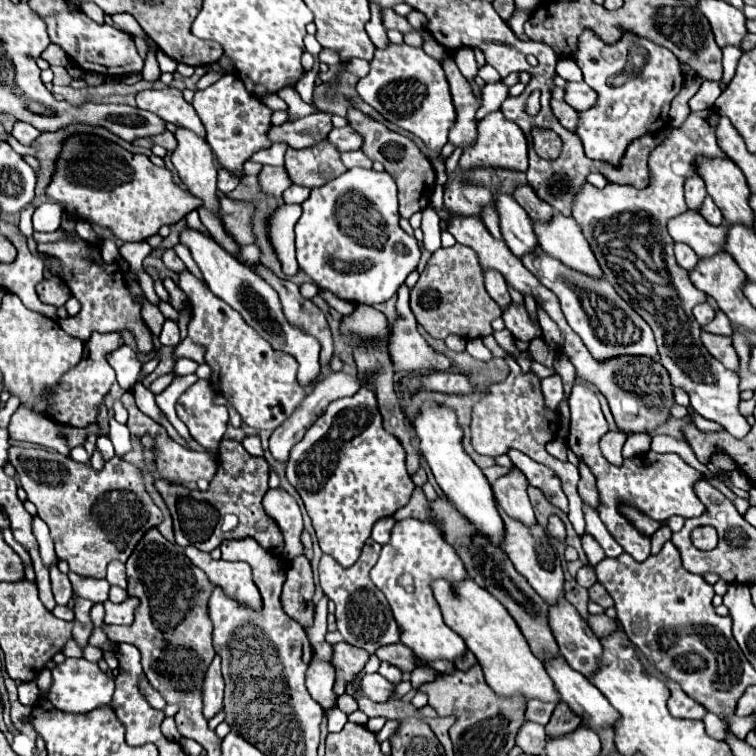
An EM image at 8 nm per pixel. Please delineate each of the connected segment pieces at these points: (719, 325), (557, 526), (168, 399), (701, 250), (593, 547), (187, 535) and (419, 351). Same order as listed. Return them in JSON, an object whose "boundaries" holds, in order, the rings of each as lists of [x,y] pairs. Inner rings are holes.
{"boundaries":[[[[716,311],[716,317],[702,329],[708,333],[716,333],[716,335],[732,335],[734,333],[730,319],[722,311]]],[[[550,515],[550,519],[548,519],[548,533],[552,535],[552,537],[556,537],[556,539],[560,539],[560,541],[564,541],[566,539],[566,531],[564,531],[564,523],[558,519],[558,515]]],[[[196,375],[174,377],[174,381],[172,381],[172,383],[170,383],[160,395],[156,395],[156,403],[158,403],[158,407],[162,409],[162,413],[168,417],[168,421],[174,425],[174,429],[178,431],[178,435],[180,435],[186,443],[192,441],[192,435],[188,433],[188,427],[178,419],[178,415],[176,415],[176,411],[174,411],[174,405],[176,405],[176,401],[178,401],[182,389],[190,387],[194,381],[198,381]]],[[[686,211],[668,221],[668,233],[674,241],[690,245],[700,259],[710,259],[724,251],[728,227],[714,227],[700,213]]],[[[588,533],[582,535],[582,547],[584,547],[584,551],[586,551],[588,561],[590,561],[592,567],[594,567],[598,561],[602,561],[602,557],[604,557],[604,549],[602,549],[600,543],[598,543],[594,537],[590,537]]],[[[222,441],[218,449],[218,473],[214,475],[210,489],[200,491],[200,489],[186,489],[182,485],[168,483],[164,479],[156,479],[156,489],[166,501],[172,519],[174,519],[174,533],[176,533],[176,543],[182,547],[196,545],[202,551],[212,551],[220,545],[224,539],[242,539],[242,537],[254,537],[266,551],[270,553],[282,553],[284,549],[284,539],[274,523],[264,509],[262,509],[262,497],[268,489],[268,463],[264,457],[254,457],[250,455],[242,443],[238,441]],[[232,513],[238,517],[238,527],[232,529],[232,533],[224,533],[220,525],[220,517]],[[260,521],[266,521],[266,529],[260,529]]],[[[400,285],[398,289],[398,313],[400,319],[392,323],[390,337],[390,357],[394,363],[394,371],[420,371],[420,369],[448,369],[452,363],[436,353],[424,337],[416,329],[416,319],[408,307],[408,285]]]]}

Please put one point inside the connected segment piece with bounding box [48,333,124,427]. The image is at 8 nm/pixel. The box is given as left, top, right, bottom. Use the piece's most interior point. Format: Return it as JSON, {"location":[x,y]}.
{"location":[75,400]}

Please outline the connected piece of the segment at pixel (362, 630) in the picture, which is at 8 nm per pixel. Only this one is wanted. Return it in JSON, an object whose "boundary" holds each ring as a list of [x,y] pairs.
{"boundary":[[[368,539],[362,549],[360,559],[348,569],[340,567],[330,555],[322,555],[322,559],[320,559],[320,585],[322,585],[324,593],[336,603],[338,631],[342,633],[346,643],[362,647],[368,653],[374,653],[374,649],[396,643],[400,639],[400,631],[392,617],[386,597],[376,589],[376,585],[368,577],[368,571],[372,569],[372,565],[376,563],[376,559],[380,555],[380,549],[382,549],[382,545]]]}

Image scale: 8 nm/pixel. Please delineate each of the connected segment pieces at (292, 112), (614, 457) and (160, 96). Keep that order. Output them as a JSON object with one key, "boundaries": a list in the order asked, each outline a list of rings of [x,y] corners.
{"boundaries":[[[[284,89],[282,93],[278,93],[286,103],[288,103],[288,117],[290,119],[298,119],[298,117],[304,117],[304,115],[310,115],[310,113],[316,113],[320,111],[318,107],[310,105],[310,103],[304,103],[300,99],[298,93],[294,93],[292,89]]],[[[608,431],[608,433],[600,439],[602,455],[604,455],[612,465],[622,465],[622,445],[624,445],[626,437],[628,437],[626,433]]],[[[166,87],[162,91],[156,89],[146,89],[136,93],[136,105],[140,109],[148,109],[156,115],[160,115],[162,119],[190,129],[194,133],[198,133],[202,139],[206,137],[206,129],[198,117],[198,113],[194,111],[194,107],[190,103],[184,101],[182,91],[174,89],[174,87]]]]}

